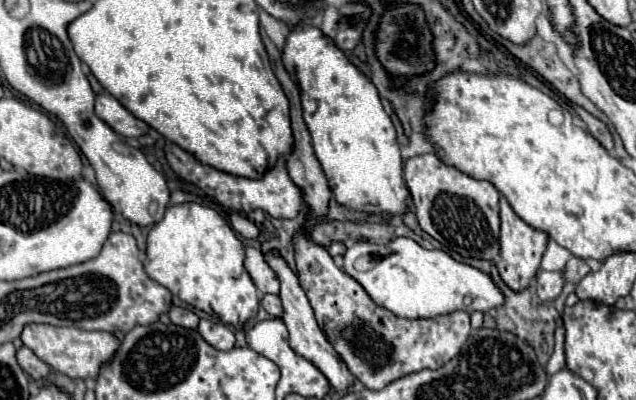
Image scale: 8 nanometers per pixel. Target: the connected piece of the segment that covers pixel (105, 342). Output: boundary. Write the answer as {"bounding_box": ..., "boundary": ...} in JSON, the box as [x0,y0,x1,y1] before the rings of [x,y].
{"bounding_box":[22,323,118,377],"boundary":[[[32,323],[26,325],[22,335],[22,343],[36,353],[38,359],[42,359],[46,365],[50,365],[54,371],[66,373],[68,377],[96,377],[98,367],[108,361],[114,351],[118,349],[118,339],[112,333],[106,331],[82,331],[76,327],[50,327],[44,323]]]}

